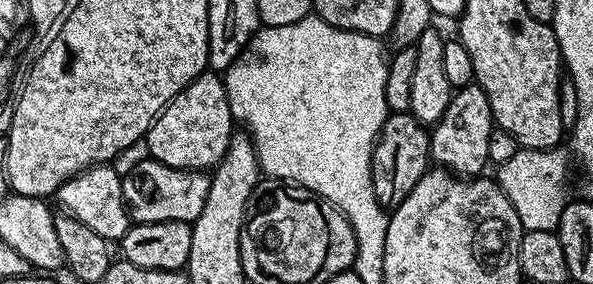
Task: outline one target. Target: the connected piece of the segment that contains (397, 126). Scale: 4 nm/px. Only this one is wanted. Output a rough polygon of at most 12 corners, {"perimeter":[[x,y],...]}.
{"perimeter":[[388,113],[371,153],[373,192],[394,208],[429,169],[431,136]]}

